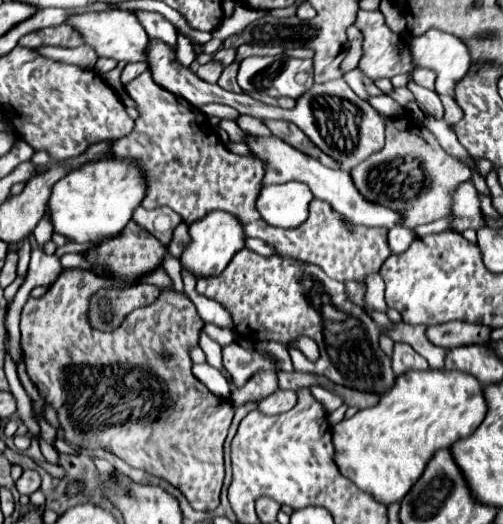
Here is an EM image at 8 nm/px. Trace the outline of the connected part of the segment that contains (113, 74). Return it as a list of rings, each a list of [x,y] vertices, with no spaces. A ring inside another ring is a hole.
[[[118,63],[118,65],[116,65],[116,69],[112,69],[112,71],[108,71],[108,73],[104,73],[104,75],[102,75],[102,77],[104,77],[104,81],[106,81],[106,83],[116,91],[116,93],[124,89],[124,84],[120,82],[120,76],[122,69],[124,69],[124,65],[126,65],[126,63]]]

